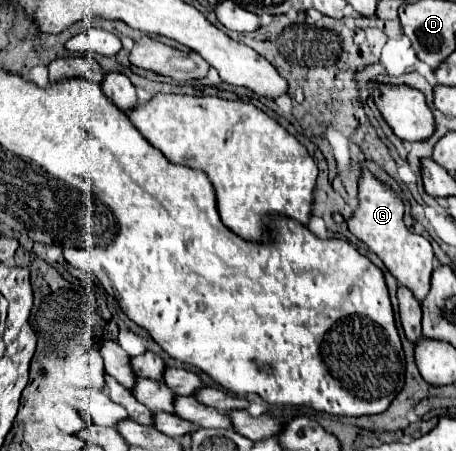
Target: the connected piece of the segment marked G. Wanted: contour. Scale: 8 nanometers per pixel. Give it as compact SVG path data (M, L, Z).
M362 168L358 180L358 208L352 212L352 218L346 222L348 230L364 242L392 272L400 286L406 286L414 292L416 300L424 300L430 292L430 276L434 268L434 250L432 244L418 234L412 234L404 224L404 202L402 198L384 182L380 182L370 170Z

